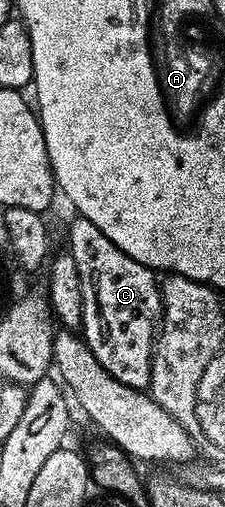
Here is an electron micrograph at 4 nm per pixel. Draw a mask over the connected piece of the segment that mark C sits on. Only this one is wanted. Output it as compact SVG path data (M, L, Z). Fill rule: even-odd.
M72 217L71 227L67 230L66 249L73 256L73 264L77 264L77 276L81 276L81 300L83 301L83 324L81 337L90 348L92 356L120 382L134 390L146 391L151 385L151 352L155 348L157 337L157 319L163 309L161 286L157 281L156 271L133 260L97 224L88 218Z

